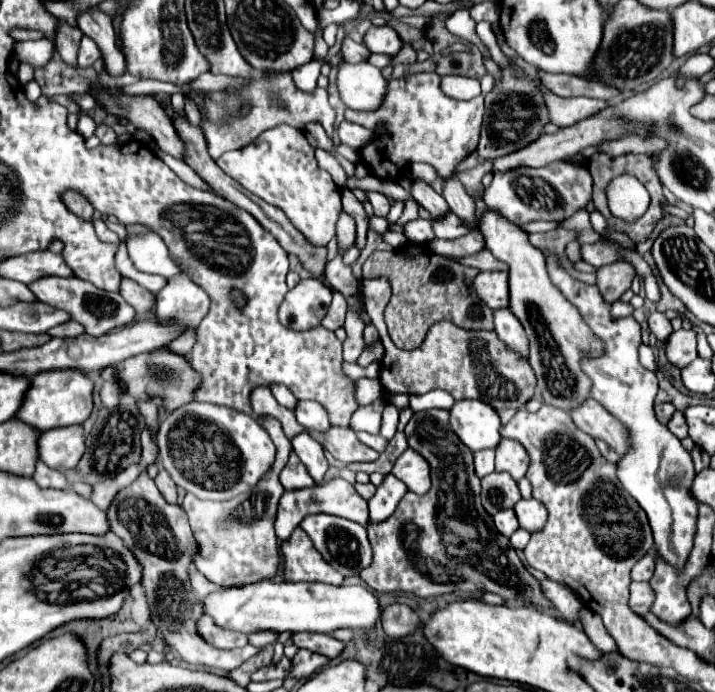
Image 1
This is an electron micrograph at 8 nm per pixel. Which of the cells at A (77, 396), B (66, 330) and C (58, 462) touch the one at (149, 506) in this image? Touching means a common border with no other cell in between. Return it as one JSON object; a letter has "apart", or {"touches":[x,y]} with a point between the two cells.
{"A":"apart","B":"apart","C":"apart"}

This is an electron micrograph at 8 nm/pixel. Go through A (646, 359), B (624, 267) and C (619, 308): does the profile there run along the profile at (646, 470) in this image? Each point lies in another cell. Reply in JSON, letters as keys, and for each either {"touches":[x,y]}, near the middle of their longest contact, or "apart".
{"A":{"touches":[640,362]},"B":{"touches":[601,295]},"C":{"touches":[617,318]}}

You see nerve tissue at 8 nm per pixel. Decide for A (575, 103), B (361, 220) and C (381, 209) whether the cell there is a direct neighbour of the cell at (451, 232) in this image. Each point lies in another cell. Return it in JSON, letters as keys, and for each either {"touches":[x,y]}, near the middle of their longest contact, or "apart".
{"A":"apart","B":"apart","C":"apart"}

